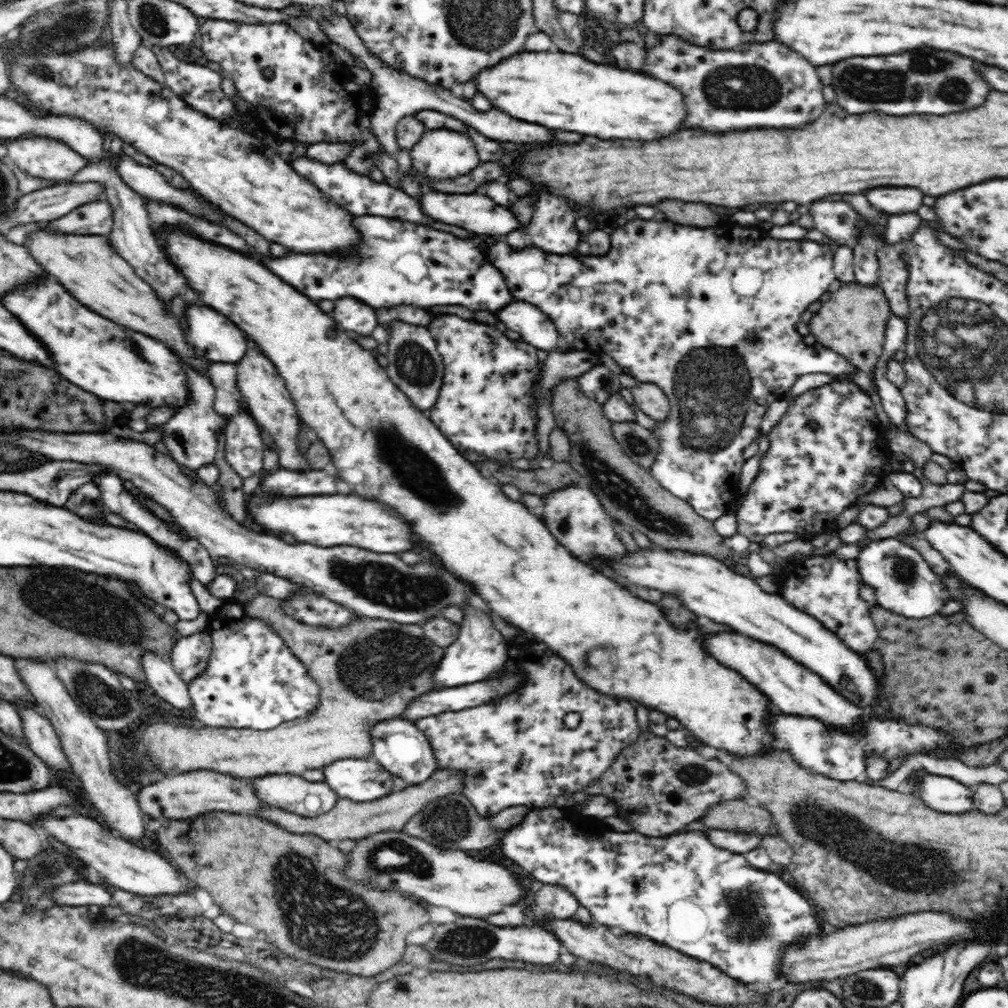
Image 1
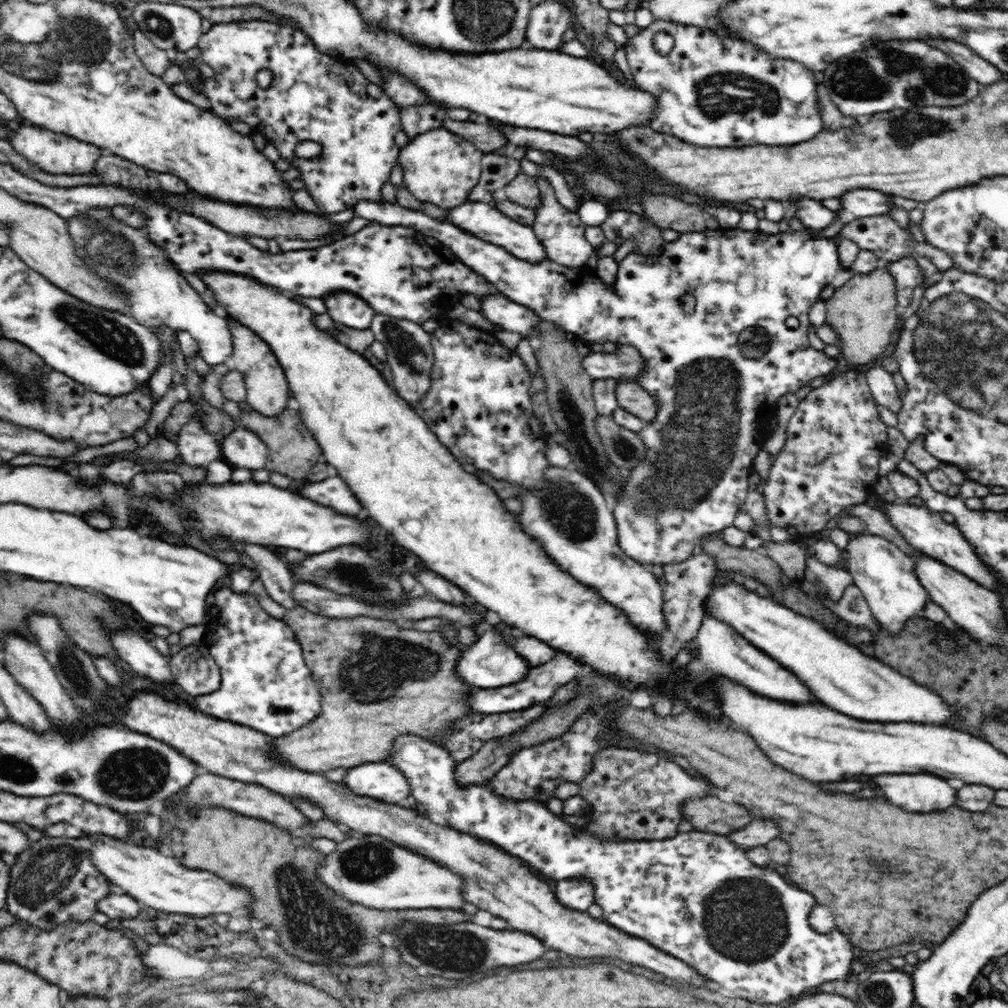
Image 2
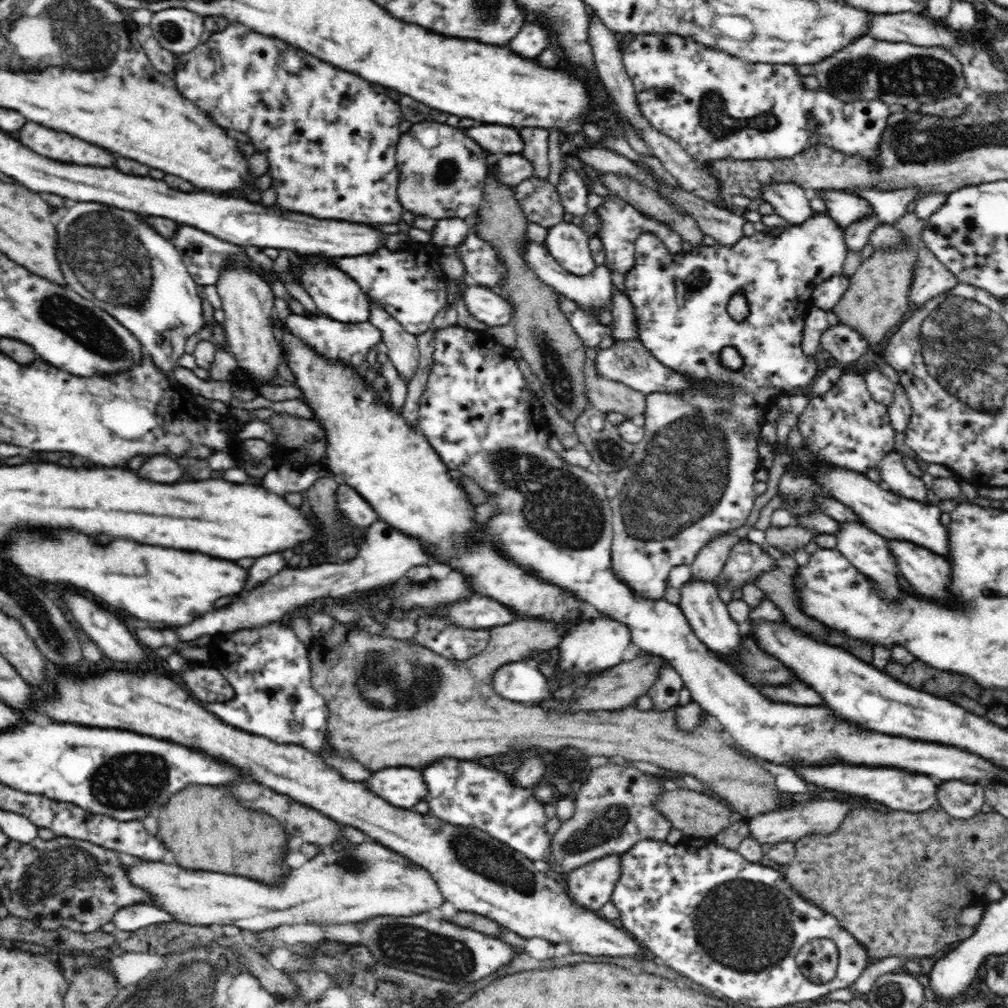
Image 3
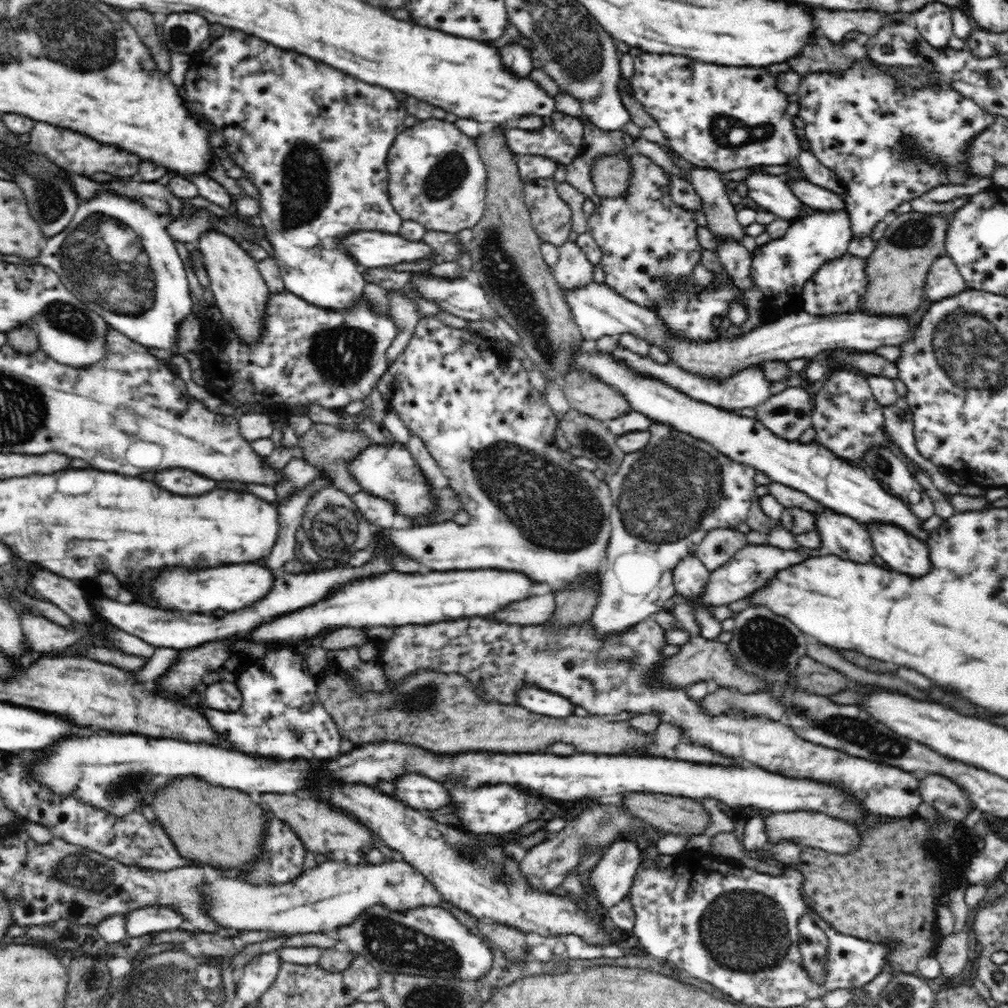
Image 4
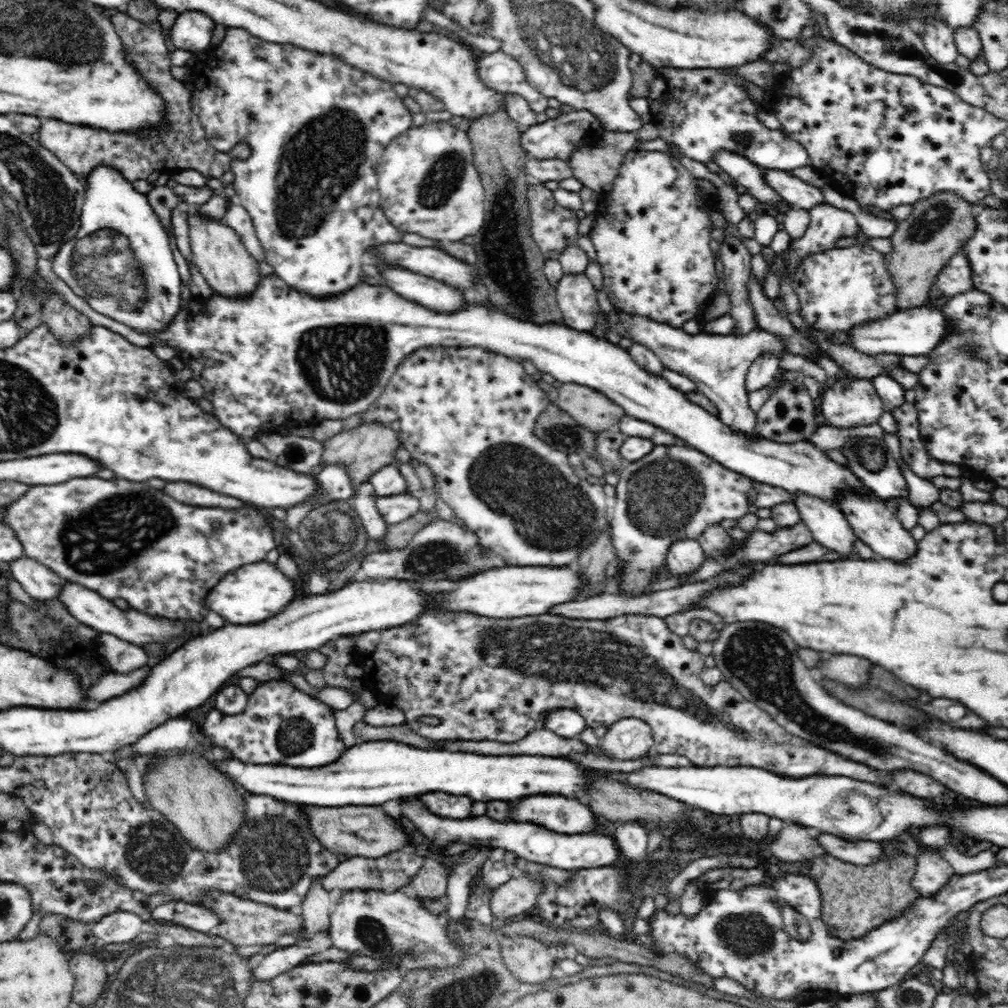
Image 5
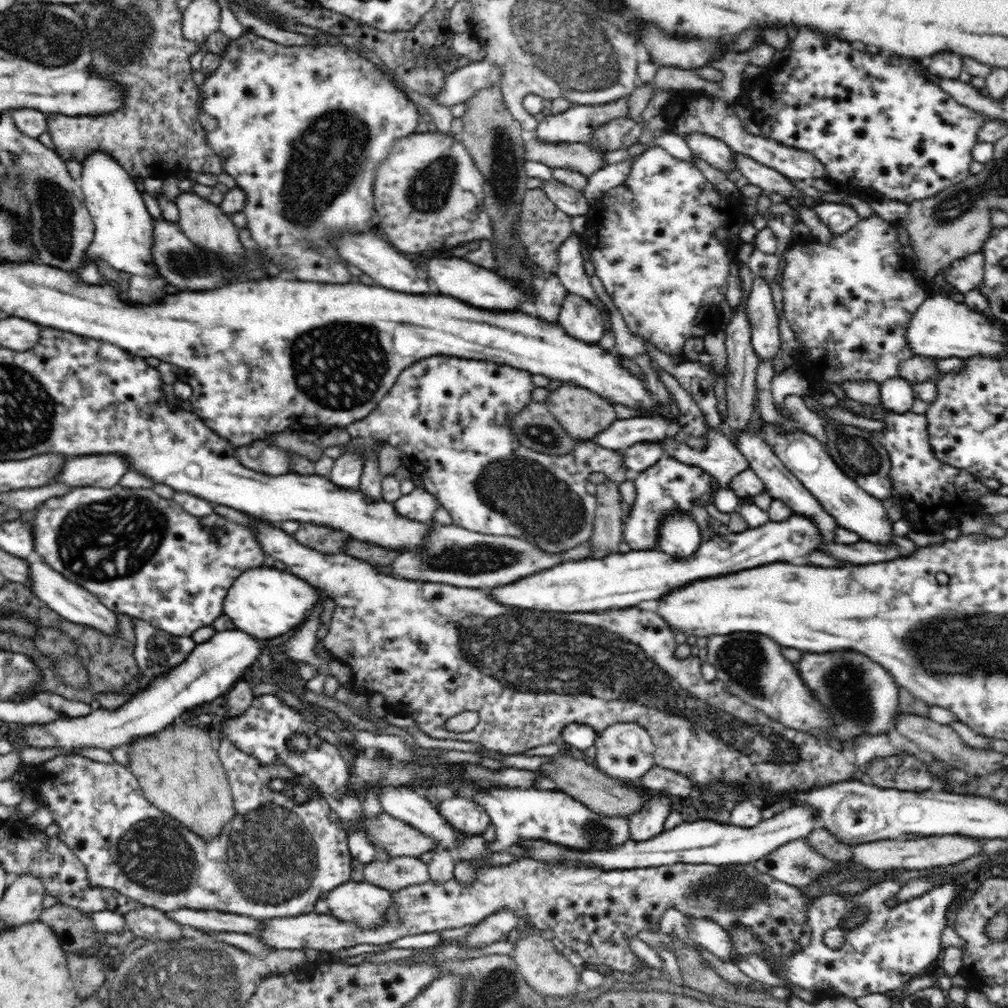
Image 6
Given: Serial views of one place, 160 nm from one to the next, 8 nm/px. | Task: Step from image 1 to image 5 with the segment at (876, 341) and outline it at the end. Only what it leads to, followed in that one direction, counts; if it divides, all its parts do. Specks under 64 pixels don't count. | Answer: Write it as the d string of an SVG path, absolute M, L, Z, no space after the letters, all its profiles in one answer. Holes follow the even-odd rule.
M935 192L911 205L910 215L896 221L895 234L890 238L894 248L887 255L888 273L896 284L900 311L925 305L934 292L934 282L939 273L954 255L960 253L975 231L976 214L972 211L972 205L954 192Z

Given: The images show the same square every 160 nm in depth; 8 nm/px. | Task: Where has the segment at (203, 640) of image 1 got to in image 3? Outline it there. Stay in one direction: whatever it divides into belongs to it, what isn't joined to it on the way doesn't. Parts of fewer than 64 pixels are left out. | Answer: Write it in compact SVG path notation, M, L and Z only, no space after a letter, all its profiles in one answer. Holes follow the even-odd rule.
M190 663L192 670L181 674L182 678L194 692L195 698L204 703L228 702L232 700L235 692L232 685L224 678L224 675L210 665L210 667L200 667Z

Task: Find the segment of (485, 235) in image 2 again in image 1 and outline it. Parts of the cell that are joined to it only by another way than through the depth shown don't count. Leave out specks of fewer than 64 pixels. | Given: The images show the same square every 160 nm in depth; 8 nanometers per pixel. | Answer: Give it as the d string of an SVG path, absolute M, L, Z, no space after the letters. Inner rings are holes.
M424 189L422 194L416 198L420 203L422 211L428 217L434 220L460 227L474 233L474 235L486 235L488 237L496 237L499 240L506 238L518 228L527 228L527 225L522 225L514 216L514 213L499 204L496 204L489 196L480 194L448 194L436 190Z

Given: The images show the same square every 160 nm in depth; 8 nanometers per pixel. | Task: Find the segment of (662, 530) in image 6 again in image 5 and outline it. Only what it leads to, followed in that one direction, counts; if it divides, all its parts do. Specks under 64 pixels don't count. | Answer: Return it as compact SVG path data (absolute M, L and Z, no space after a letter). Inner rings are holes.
M690 538L677 540L670 545L665 567L674 577L681 579L684 575L693 575L704 559L704 549L698 540Z

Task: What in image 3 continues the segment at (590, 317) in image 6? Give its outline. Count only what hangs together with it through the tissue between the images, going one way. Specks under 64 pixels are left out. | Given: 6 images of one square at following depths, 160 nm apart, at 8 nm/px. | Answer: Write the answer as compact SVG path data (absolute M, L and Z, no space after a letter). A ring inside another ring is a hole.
M562 220L548 228L545 245L564 271L575 276L587 276L596 268L589 237L584 229Z

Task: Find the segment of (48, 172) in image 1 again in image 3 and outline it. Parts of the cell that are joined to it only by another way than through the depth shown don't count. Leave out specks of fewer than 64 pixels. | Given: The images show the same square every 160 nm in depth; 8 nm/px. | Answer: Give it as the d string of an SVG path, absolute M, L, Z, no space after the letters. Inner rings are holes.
M28 122L20 130L20 138L17 140L46 158L74 162L74 164L82 164L82 166L112 168L112 166L116 166L116 160L118 160L114 154L106 152L104 148L78 140L66 132L54 132L50 128L44 128L44 126L32 124L32 122Z

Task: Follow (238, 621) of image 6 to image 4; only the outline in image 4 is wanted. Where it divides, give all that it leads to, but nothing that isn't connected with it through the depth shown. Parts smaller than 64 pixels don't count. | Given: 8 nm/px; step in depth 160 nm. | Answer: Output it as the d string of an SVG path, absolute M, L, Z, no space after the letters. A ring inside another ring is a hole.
M230 564L224 568L208 568L208 570L192 570L186 572L182 568L170 568L162 576L158 576L152 584L152 594L156 604L172 608L172 611L211 614L214 610L234 612L252 606L260 598L264 598L274 584L274 574L258 564Z

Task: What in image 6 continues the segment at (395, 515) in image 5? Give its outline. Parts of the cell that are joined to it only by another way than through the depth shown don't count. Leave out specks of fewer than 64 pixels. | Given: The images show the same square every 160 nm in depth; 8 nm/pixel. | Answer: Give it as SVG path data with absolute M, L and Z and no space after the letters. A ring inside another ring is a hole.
M415 487L407 495L401 495L392 505L401 516L423 523L432 520L436 510L441 506L433 494L420 487Z

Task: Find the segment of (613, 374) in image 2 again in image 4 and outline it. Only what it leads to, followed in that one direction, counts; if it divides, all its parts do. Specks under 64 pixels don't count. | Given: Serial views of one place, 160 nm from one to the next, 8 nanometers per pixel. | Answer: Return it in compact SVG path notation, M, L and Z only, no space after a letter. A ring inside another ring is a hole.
M622 345L615 348L610 355L620 361L621 364L628 366L633 372L644 374L660 383L668 384L672 388L680 389L680 392L692 397L694 400L711 404L728 410L738 410L741 408L755 408L761 402L764 402L770 394L771 382L767 380L765 373L759 366L745 369L739 374L727 377L724 381L716 381L716 379L706 379L706 377L694 375L686 370L674 365L672 362L667 364L658 364L649 356L640 356Z

